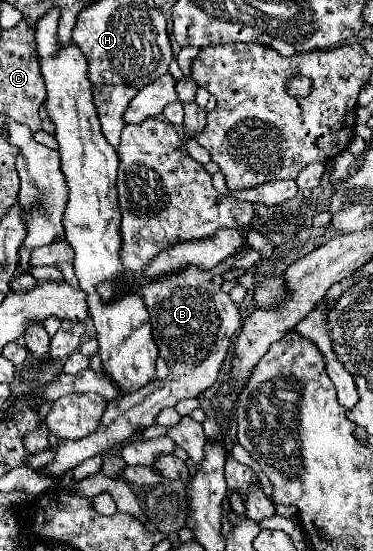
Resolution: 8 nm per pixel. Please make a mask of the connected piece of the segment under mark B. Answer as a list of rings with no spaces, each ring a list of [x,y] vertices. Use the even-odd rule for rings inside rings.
[[[250,246],[206,272],[198,270],[196,266],[190,266],[178,274],[140,286],[142,300],[152,318],[152,336],[158,344],[160,356],[170,366],[170,376],[166,380],[156,380],[132,394],[124,394],[108,402],[96,432],[80,440],[60,440],[56,456],[52,462],[46,464],[44,474],[60,478],[68,470],[82,464],[86,458],[110,452],[118,444],[130,440],[138,430],[152,426],[160,410],[172,408],[184,398],[198,398],[216,382],[218,370],[230,350],[230,338],[242,326],[238,306],[226,292],[220,290],[222,274],[228,272],[234,260],[244,256],[248,250]]]

